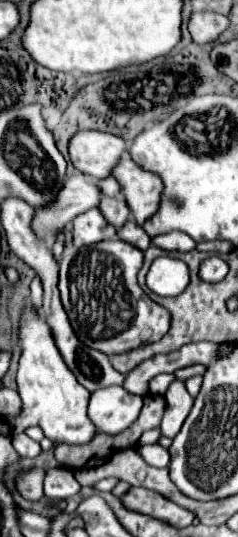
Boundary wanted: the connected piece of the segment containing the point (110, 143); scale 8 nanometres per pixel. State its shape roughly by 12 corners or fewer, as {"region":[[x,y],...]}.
{"region":[[80,130],[68,142],[74,168],[108,178],[124,152],[122,138]]}

